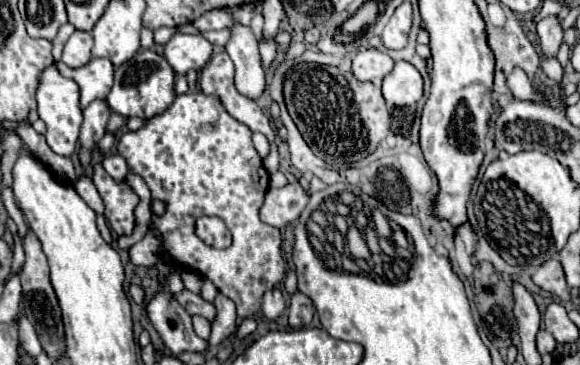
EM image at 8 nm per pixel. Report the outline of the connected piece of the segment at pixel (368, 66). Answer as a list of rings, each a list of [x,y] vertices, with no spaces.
[[[365,48],[357,52],[353,58],[353,74],[359,80],[367,82],[379,82],[383,80],[395,66],[395,60],[389,54],[383,54],[375,48]]]

